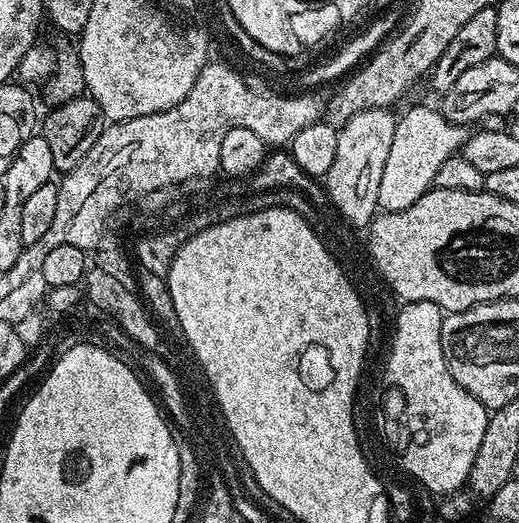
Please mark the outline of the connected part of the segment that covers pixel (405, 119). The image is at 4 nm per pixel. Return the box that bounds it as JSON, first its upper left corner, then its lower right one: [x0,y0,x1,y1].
[378,106,469,211]

